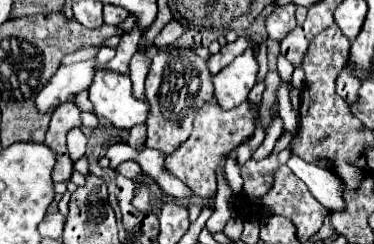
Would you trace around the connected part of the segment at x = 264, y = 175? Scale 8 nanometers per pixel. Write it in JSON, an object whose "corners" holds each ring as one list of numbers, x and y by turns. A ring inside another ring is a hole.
{"corners":[[290,149,282,151,282,153,272,153,262,161,254,161,248,159,242,165,242,179,244,179,244,193,248,193,250,197,260,197,264,195,270,187,272,187,272,173,274,169,278,169,280,165,284,165,290,157]]}

